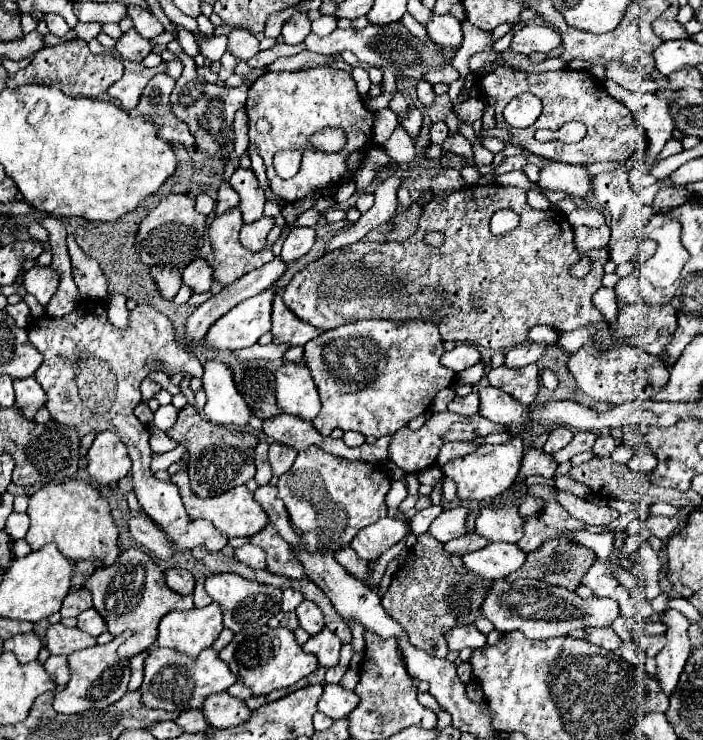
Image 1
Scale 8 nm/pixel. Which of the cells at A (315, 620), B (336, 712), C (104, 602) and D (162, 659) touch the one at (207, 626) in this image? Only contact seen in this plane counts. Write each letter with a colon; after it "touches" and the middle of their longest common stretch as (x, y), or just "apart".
A: apart
B: apart
C: touches (164, 615)
D: touches (183, 652)

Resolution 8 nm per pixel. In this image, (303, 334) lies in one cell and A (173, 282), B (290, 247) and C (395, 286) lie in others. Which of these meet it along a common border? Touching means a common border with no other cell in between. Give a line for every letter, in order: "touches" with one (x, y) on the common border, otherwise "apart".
A: apart
B: apart
C: touches (296, 315)

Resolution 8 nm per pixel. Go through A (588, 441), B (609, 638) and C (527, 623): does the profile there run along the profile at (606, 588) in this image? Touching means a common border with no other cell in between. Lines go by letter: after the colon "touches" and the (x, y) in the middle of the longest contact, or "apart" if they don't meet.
A: apart
B: apart
C: touches (610, 598)

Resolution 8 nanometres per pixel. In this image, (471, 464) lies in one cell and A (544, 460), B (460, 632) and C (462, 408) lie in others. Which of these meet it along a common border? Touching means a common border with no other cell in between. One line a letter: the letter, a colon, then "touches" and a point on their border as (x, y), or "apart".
A: touches (520, 464)
B: apart
C: apart

